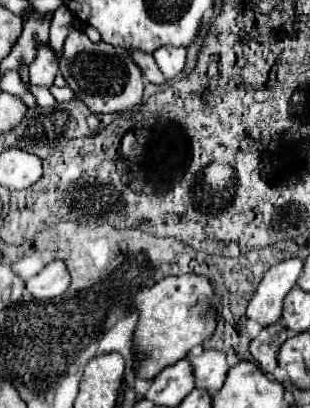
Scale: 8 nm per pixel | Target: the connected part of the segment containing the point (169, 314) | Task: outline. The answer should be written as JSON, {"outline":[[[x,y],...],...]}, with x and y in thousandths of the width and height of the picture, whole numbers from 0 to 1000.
{"outline":[[[626,667],[529,681],[497,696],[497,706],[445,716],[432,755],[452,760],[452,789],[432,814],[432,863],[452,877],[439,922],[465,931],[497,931],[523,902],[600,877],[626,848],[658,843],[690,819],[703,794],[690,691],[671,676]]]}

